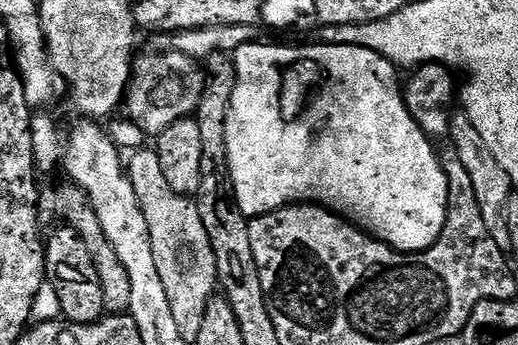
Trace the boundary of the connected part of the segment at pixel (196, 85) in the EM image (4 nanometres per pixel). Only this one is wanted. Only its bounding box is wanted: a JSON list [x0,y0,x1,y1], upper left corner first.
[126,52,205,136]

